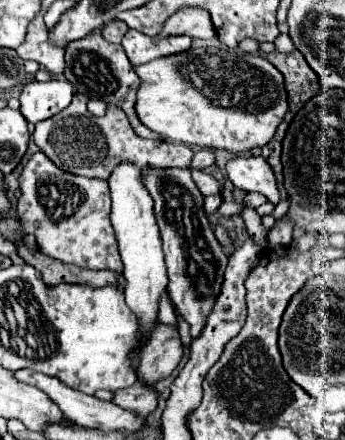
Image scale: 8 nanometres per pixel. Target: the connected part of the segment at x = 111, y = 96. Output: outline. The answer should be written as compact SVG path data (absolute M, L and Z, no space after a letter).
M98 31L86 35L84 39L72 41L66 49L64 77L74 85L74 89L78 93L86 95L88 99L102 99L106 103L118 103L118 107L122 107L122 111L126 113L126 117L138 137L162 141L162 137L158 133L146 129L136 117L134 103L136 103L136 91L140 87L140 77L134 73L134 67L130 67L130 61L126 59L126 53L122 51L120 45L108 43L106 39L102 39L102 35Z

